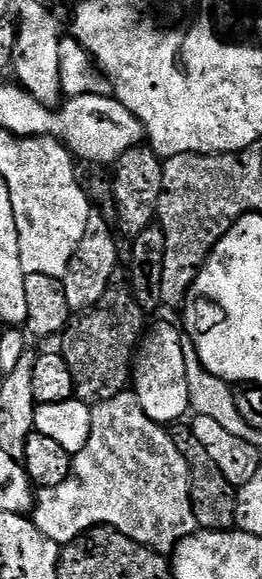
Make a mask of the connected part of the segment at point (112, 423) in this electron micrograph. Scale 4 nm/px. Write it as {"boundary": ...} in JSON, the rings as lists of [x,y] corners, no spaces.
{"boundary":[[[124,390],[108,401],[93,404],[92,433],[88,437],[88,445],[84,445],[84,449],[80,449],[80,453],[73,456],[72,475],[73,477],[65,479],[60,485],[41,488],[41,490],[37,492],[32,508],[32,518],[35,525],[40,529],[40,533],[44,533],[44,537],[48,537],[56,544],[65,545],[71,543],[77,535],[83,535],[88,529],[104,526],[115,527],[116,530],[120,533],[124,533],[132,541],[142,543],[146,547],[151,547],[154,551],[170,553],[173,552],[174,546],[179,540],[186,539],[188,536],[195,534],[195,532],[199,530],[196,517],[192,513],[188,465],[184,461],[184,457],[180,457],[180,449],[176,449],[176,445],[172,441],[169,430],[167,430],[163,424],[152,421],[148,417],[148,413],[144,413],[144,409],[140,409],[140,401],[134,396],[133,390]]]}

